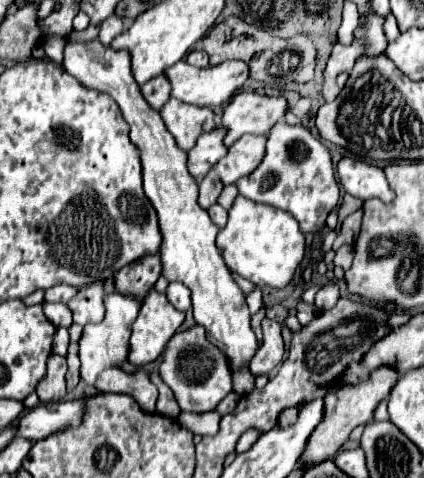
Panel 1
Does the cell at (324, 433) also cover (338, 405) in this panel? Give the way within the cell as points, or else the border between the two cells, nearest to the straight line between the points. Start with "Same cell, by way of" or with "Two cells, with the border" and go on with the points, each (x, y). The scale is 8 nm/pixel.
Same cell, by way of (334, 429)

